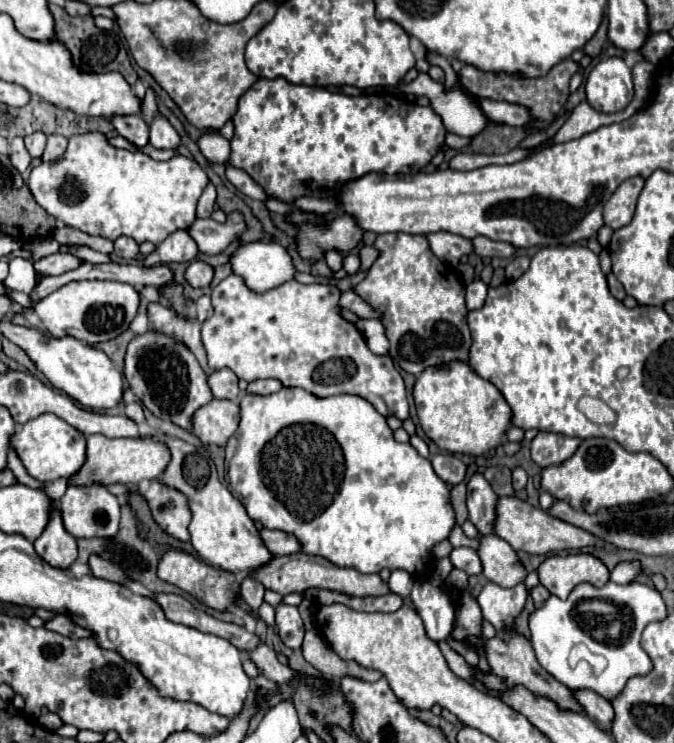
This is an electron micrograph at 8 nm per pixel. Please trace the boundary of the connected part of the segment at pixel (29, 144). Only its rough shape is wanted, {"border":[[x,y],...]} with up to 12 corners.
{"border":[[41,131],[25,137],[31,157],[41,157],[47,135]]}

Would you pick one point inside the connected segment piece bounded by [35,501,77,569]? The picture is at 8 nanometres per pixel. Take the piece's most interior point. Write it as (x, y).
(56, 546)

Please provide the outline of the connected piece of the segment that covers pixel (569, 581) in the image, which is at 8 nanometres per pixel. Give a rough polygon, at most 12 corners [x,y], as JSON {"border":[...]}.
{"border":[[589,553],[547,557],[539,581],[565,599],[575,585],[603,587],[609,569]]}

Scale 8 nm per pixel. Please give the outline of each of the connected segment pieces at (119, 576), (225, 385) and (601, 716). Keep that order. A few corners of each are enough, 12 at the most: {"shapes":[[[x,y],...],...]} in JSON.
{"shapes":[[[91,555],[89,567],[95,577],[123,583],[123,569],[111,561]],[[231,369],[209,375],[217,399],[239,399],[237,375]],[[587,689],[573,691],[583,711],[607,727],[613,707],[601,695]]]}

